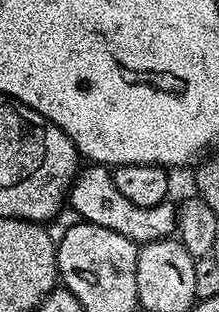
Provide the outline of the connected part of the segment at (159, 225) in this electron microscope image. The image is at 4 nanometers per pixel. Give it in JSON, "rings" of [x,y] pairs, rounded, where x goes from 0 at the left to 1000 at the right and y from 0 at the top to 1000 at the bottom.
{"rings":[[[411,522],[361,551],[338,574],[338,596],[311,622],[315,667],[338,667],[370,705],[493,728],[493,740],[530,740],[566,753],[566,766],[603,766],[644,792],[781,756],[813,715],[813,673],[790,654],[744,651],[712,663],[621,663],[621,651],[584,651],[566,625],[530,603],[516,551],[489,532]]]}

